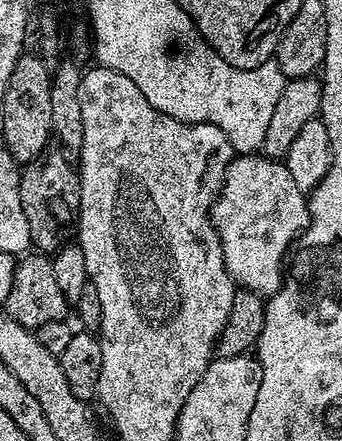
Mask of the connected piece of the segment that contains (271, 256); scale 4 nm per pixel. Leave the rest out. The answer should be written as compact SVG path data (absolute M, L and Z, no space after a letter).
M263 155L233 156L224 176L224 187L212 204L211 218L224 248L226 271L233 282L262 298L273 297L285 284L286 258L309 222L308 197L294 183L283 160Z

